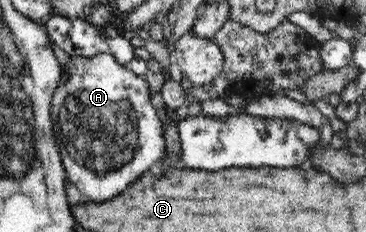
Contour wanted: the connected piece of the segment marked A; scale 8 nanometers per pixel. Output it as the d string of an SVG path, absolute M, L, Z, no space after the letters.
M98 53L90 59L69 57L67 72L60 66L60 75L50 117L54 143L58 146L67 178L78 186L82 195L88 195L92 201L110 201L144 173L154 171L155 165L168 156L163 136L166 123L151 103L149 83L145 76L138 76L129 67L120 65L110 53Z

